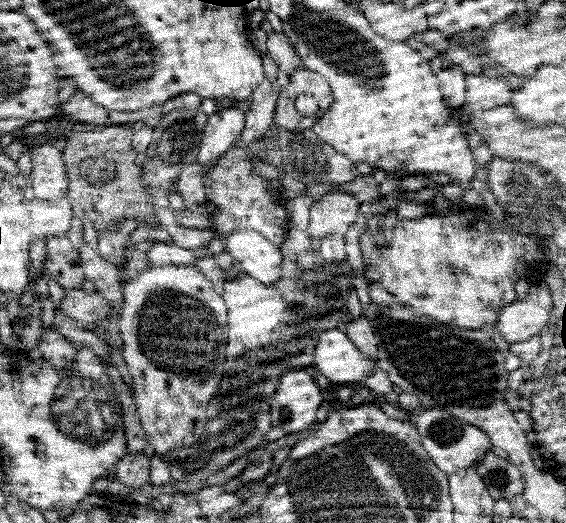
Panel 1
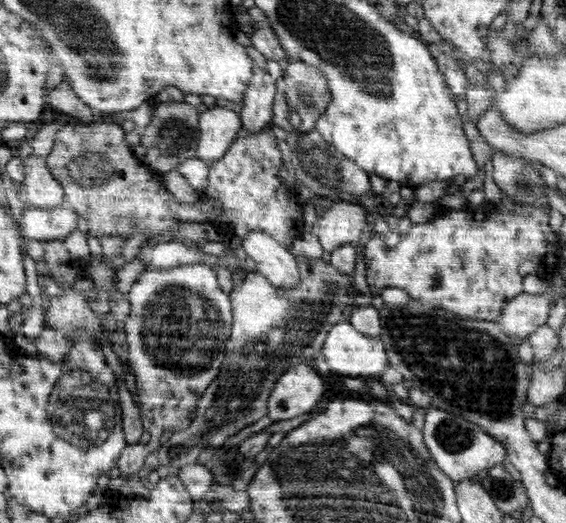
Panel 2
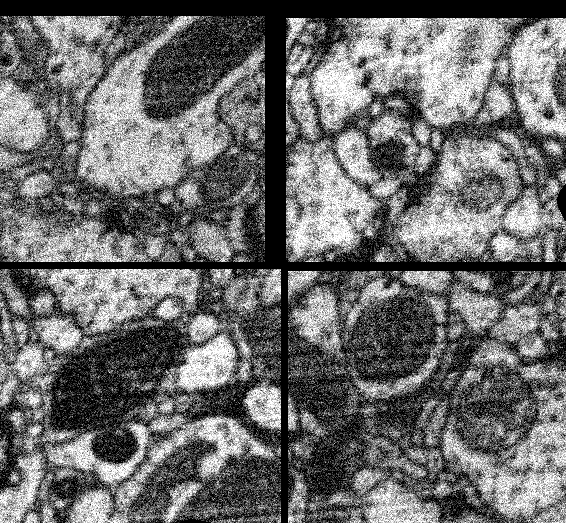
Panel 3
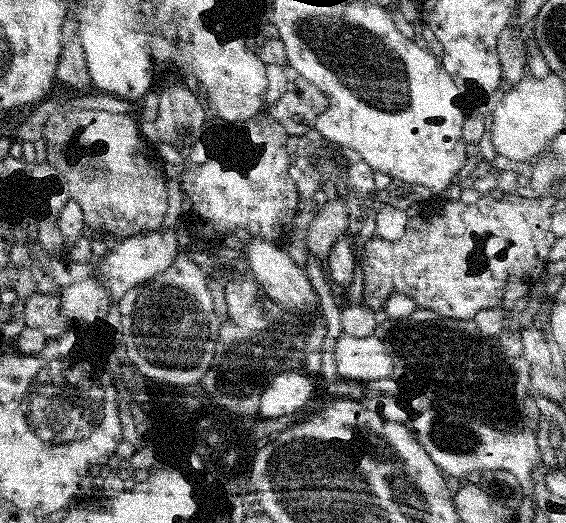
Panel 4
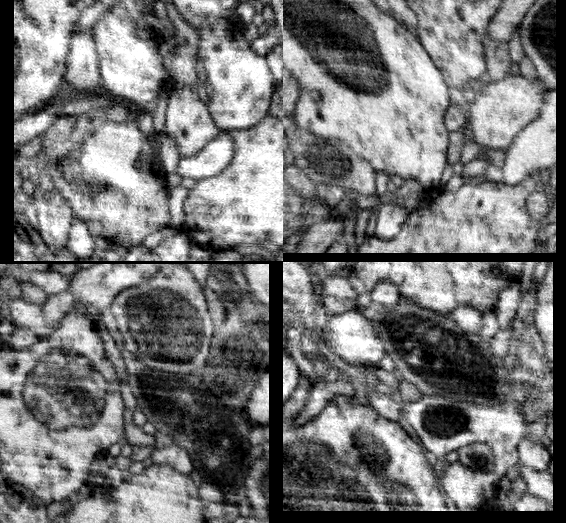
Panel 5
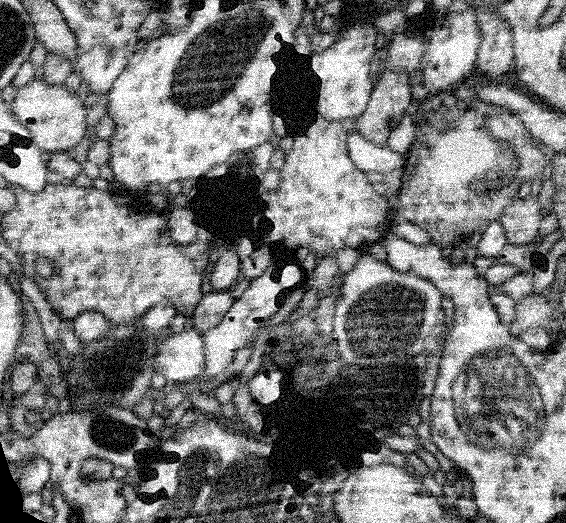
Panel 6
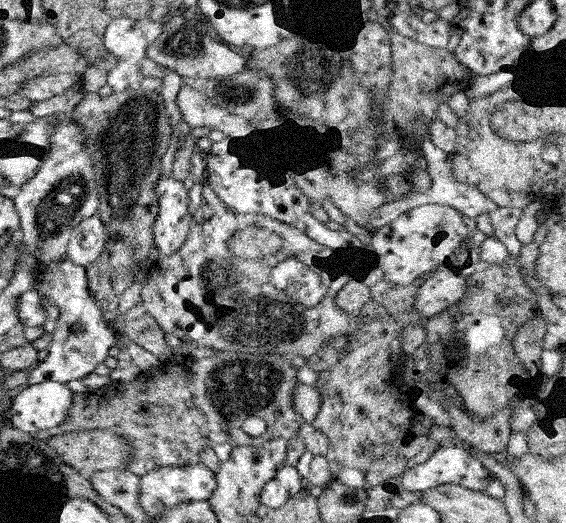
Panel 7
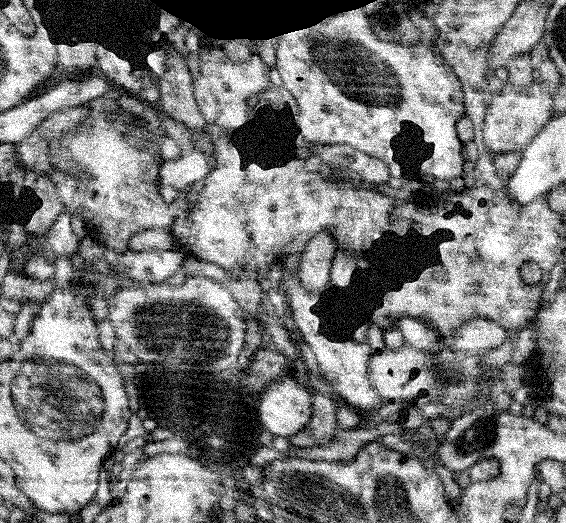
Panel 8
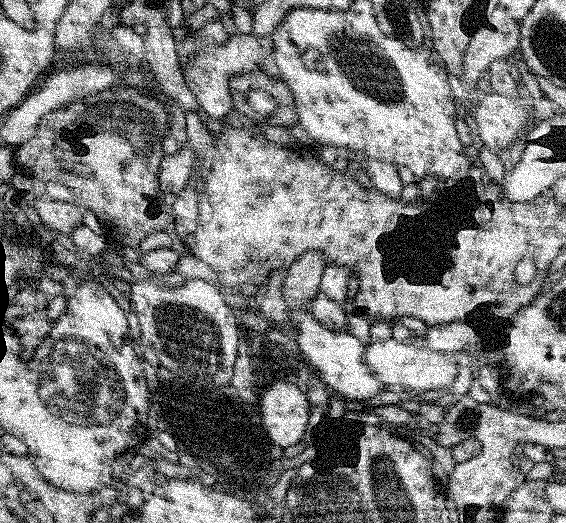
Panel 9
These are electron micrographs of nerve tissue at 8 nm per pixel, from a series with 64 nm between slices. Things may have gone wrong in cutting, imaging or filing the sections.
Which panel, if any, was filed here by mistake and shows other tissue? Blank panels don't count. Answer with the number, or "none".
7

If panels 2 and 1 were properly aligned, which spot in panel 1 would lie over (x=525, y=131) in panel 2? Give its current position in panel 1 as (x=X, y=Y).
(x=527, y=131)

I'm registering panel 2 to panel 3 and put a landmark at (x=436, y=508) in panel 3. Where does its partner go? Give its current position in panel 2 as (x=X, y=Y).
(x=128, y=506)

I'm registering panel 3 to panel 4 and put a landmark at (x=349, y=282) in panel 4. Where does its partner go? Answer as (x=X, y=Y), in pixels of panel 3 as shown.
(x=215, y=289)

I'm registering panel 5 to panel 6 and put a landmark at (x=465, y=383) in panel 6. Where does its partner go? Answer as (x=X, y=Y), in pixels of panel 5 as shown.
(x=93, y=378)

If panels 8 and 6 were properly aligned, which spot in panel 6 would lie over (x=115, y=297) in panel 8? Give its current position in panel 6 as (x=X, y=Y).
(x=436, y=287)

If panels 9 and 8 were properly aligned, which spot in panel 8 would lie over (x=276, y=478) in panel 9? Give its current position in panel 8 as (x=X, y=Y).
(x=257, y=459)

